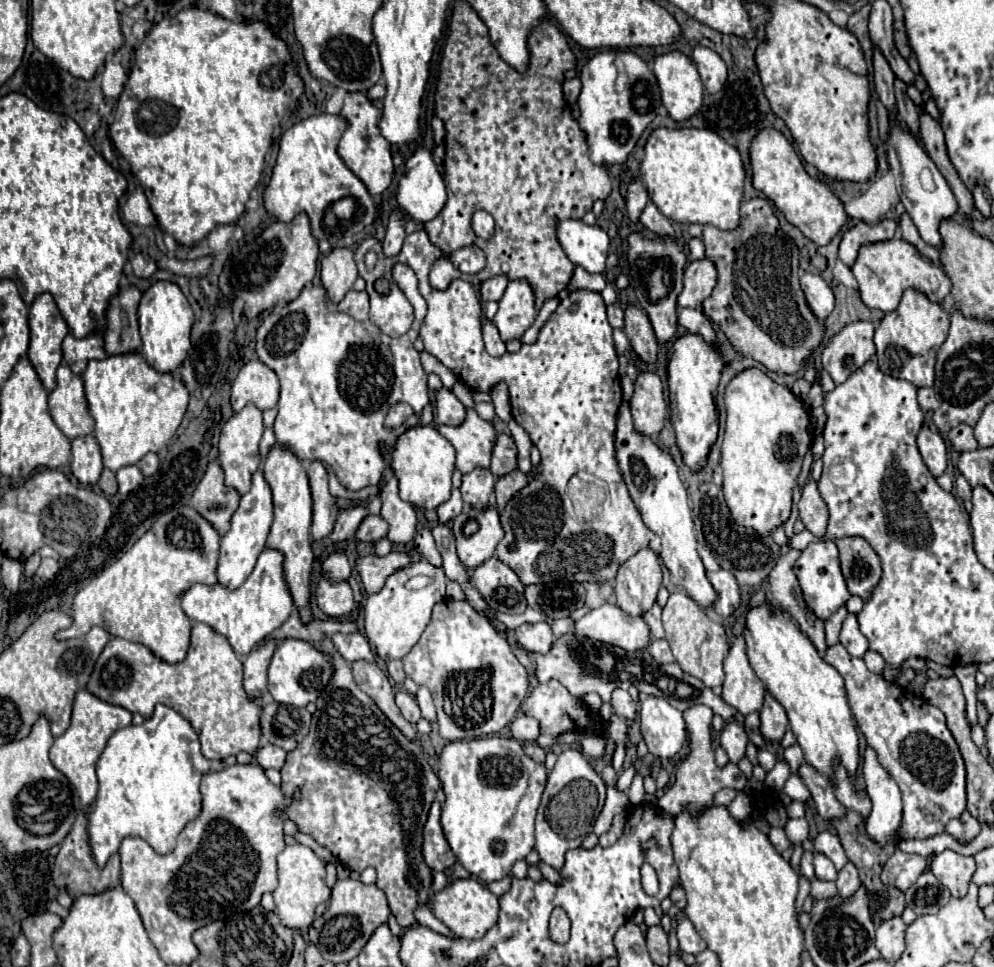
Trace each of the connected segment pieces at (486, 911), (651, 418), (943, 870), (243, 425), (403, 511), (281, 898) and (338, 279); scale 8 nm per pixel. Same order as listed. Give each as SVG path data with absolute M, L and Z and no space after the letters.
M456 880L446 890L432 896L430 910L456 936L472 940L472 938L482 938L498 922L500 906L498 906L498 898L488 888L480 886L476 880Z
M654 372L638 374L634 382L634 396L630 400L630 412L636 432L644 436L658 436L666 422L666 400L662 394L662 382Z
M946 850L932 858L930 870L954 898L964 898L968 892L968 884L972 882L972 876L976 872L976 864L972 856L962 856Z
M248 404L242 412L234 414L222 428L222 436L220 436L220 444L218 444L218 462L224 470L224 482L226 486L234 488L240 496L244 496L250 488L250 478L252 474L258 470L260 464L260 452L258 452L258 442L262 438L264 426L262 426L262 412L254 406Z
M396 476L388 480L386 488L382 490L382 512L380 516L384 516L384 520L390 524L388 530L388 540L392 544L406 544L414 538L416 532L416 510L412 504L404 502L398 496L398 480Z
M292 844L286 846L278 856L278 886L272 892L276 902L276 914L280 916L280 922L286 928L308 928L314 920L314 910L320 902L326 902L330 898L330 888L324 882L326 870L324 862L306 846Z
M334 248L328 256L322 258L320 274L324 276L322 286L326 288L328 300L338 304L358 278L352 250L350 248Z

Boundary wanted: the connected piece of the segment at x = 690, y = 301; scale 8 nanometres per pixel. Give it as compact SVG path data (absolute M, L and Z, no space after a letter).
M710 260L690 262L684 270L684 288L678 296L678 308L700 308L716 284L716 268Z

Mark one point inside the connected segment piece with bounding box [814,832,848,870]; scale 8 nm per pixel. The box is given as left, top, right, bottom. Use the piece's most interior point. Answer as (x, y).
(828, 844)

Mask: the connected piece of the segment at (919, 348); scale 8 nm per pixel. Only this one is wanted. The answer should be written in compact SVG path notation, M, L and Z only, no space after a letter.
M906 290L900 300L900 306L894 312L888 312L876 328L874 342L876 342L878 368L892 378L912 382L916 388L932 386L936 348L940 348L946 336L948 336L948 316L944 308L936 302L930 302L924 294L916 290Z

